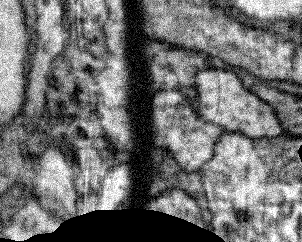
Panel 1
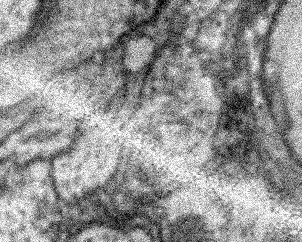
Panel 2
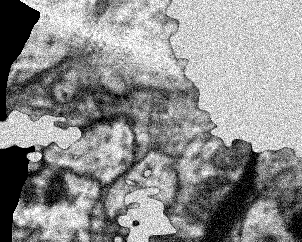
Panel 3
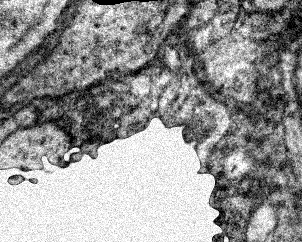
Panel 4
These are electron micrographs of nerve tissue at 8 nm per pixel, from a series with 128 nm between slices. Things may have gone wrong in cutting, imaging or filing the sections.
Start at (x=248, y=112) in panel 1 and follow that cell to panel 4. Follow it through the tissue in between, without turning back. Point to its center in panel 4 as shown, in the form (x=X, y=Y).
(x=38, y=149)

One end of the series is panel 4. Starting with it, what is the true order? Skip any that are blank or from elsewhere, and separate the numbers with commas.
4, 3, 2, 1

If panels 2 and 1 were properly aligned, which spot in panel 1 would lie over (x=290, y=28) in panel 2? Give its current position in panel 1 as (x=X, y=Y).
(x=11, y=3)

